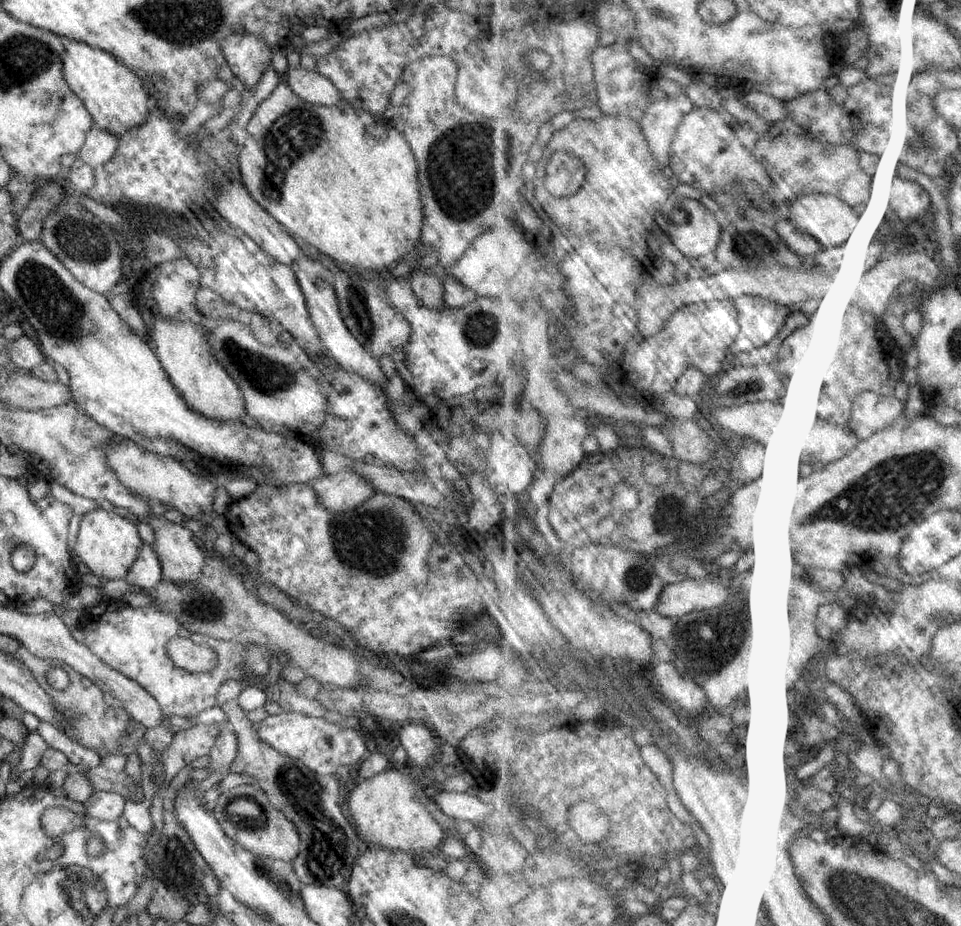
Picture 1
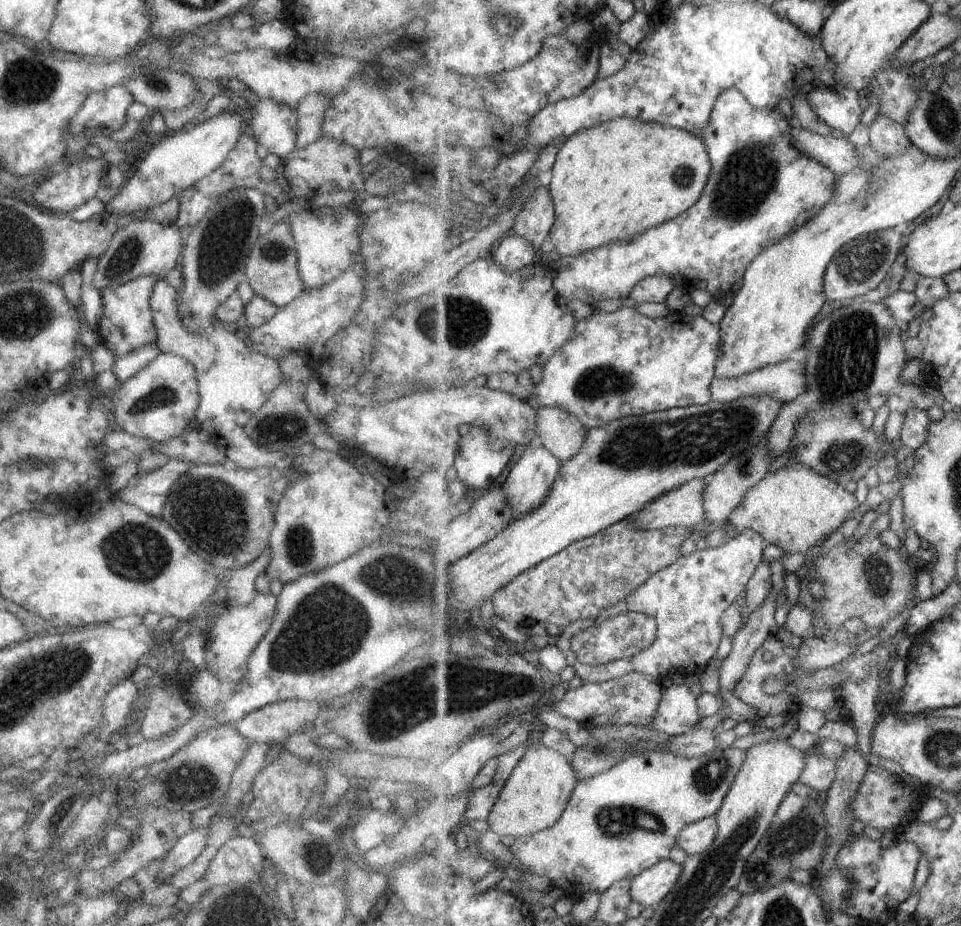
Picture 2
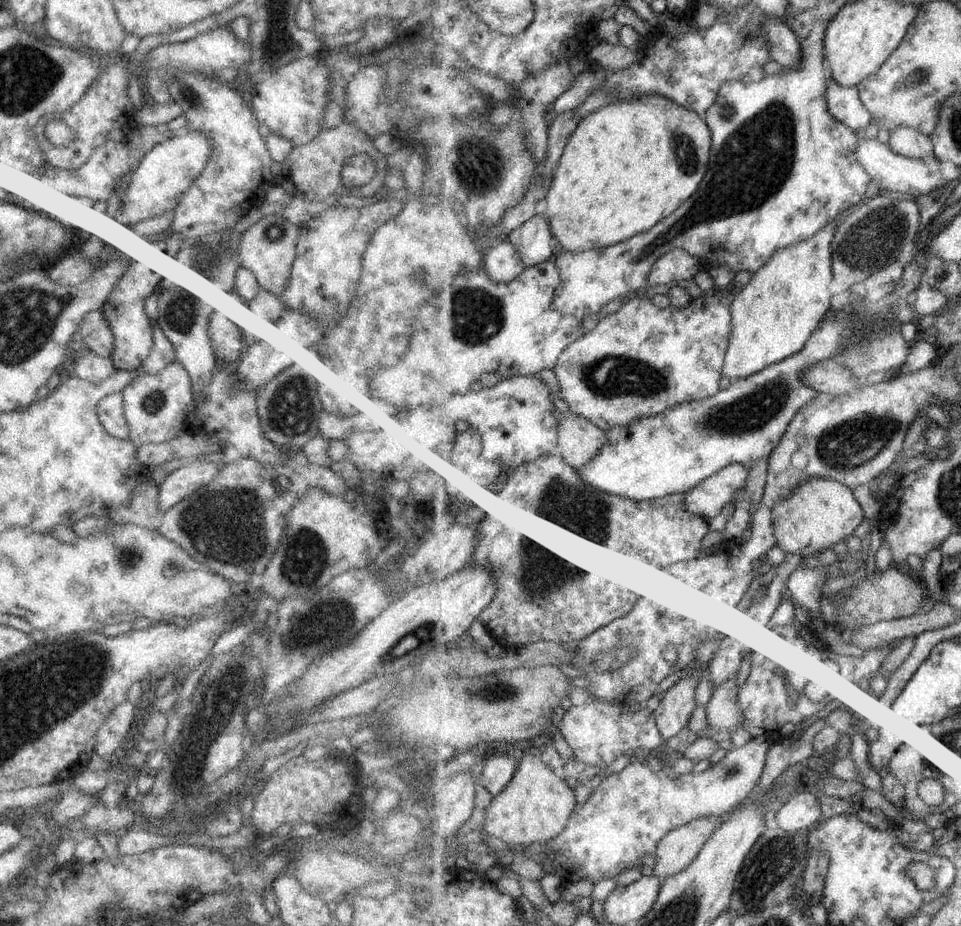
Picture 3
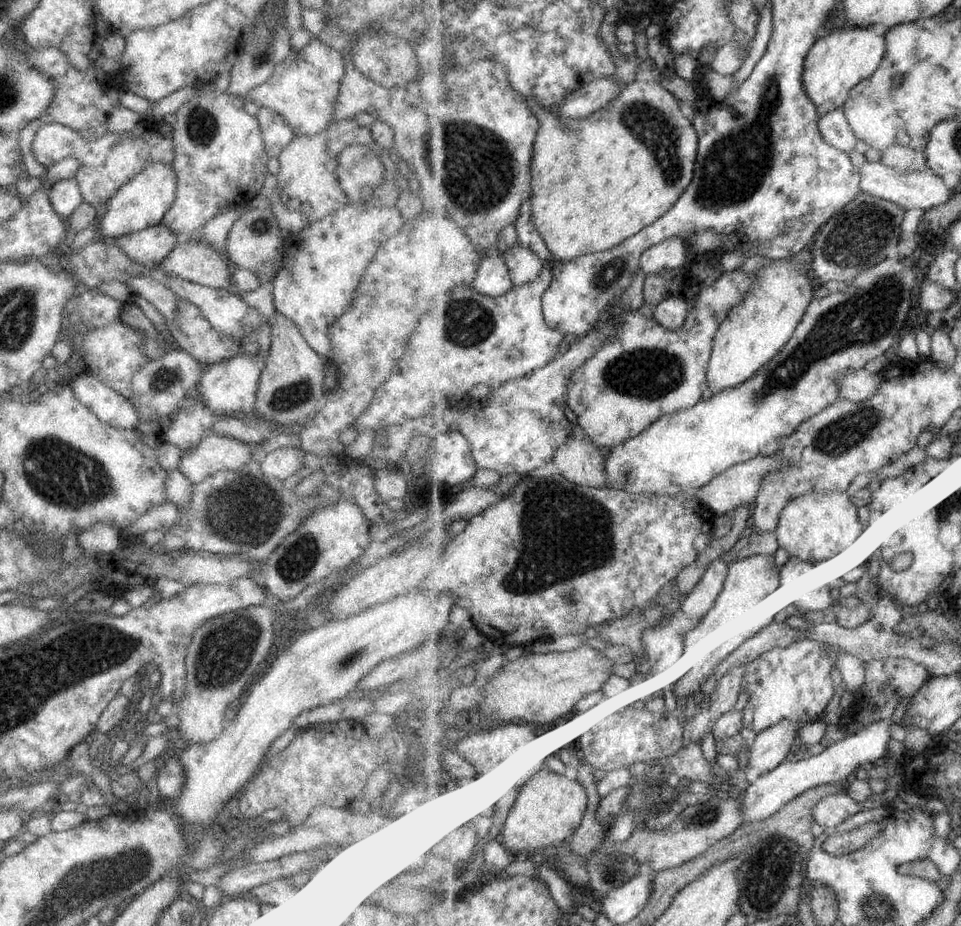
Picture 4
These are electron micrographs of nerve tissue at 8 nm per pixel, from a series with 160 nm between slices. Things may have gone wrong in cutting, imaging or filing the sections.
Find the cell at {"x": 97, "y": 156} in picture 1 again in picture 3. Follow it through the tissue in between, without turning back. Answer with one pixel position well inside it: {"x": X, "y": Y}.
{"x": 845, "y": 104}

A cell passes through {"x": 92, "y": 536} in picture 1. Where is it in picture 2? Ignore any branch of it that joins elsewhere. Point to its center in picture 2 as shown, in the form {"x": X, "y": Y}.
{"x": 796, "y": 508}

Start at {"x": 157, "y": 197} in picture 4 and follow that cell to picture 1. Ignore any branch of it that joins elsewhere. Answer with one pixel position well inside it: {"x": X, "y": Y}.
{"x": 831, "y": 222}

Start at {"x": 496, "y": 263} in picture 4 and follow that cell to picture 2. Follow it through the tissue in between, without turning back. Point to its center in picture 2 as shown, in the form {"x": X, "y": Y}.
{"x": 514, "y": 254}

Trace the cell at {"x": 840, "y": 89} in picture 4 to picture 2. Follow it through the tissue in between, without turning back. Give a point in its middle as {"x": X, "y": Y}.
{"x": 861, "y": 34}

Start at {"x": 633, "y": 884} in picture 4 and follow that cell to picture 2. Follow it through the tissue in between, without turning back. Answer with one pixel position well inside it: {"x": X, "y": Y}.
{"x": 650, "y": 889}

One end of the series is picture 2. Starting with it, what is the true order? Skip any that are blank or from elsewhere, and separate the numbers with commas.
2, 3, 4, 1

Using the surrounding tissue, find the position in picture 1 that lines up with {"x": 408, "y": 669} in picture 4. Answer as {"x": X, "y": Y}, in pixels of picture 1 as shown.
{"x": 528, "y": 680}

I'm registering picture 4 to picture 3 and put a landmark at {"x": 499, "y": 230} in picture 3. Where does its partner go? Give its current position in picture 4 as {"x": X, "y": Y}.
{"x": 490, "y": 233}

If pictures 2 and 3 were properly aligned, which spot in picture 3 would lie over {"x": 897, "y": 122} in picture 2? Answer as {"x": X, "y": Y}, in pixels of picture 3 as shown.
{"x": 905, "y": 108}

